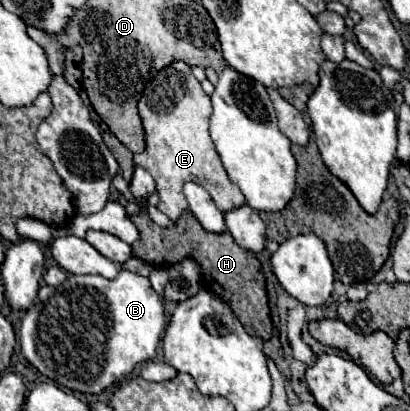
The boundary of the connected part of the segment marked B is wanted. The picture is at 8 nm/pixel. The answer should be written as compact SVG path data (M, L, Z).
M122 268L114 280L104 276L70 274L60 286L40 286L34 306L28 308L22 316L20 348L24 358L54 382L70 390L100 394L104 388L128 376L136 364L154 358L164 326L162 296L154 292L148 278L126 268Z

